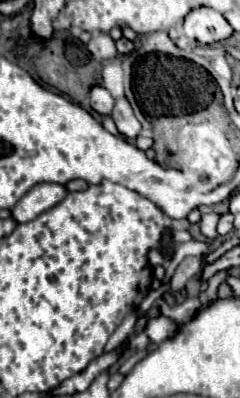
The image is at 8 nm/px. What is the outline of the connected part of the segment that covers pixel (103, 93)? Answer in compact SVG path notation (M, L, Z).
M96 85L90 89L90 105L94 111L98 111L100 115L110 115L112 107L114 107L116 99L110 95L110 91L106 91L102 85Z

